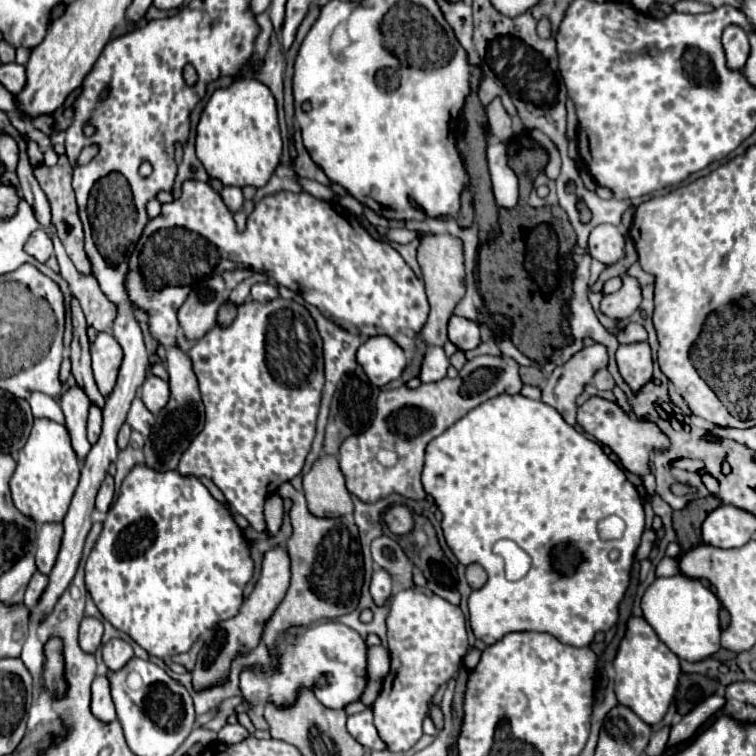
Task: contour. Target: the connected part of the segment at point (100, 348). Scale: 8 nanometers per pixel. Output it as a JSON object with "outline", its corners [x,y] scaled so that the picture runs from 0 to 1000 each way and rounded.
{"outline":[[[130,440],[122,454],[122,491],[130,517],[143,525],[153,509],[156,488],[161,480],[161,464],[146,440]]]}

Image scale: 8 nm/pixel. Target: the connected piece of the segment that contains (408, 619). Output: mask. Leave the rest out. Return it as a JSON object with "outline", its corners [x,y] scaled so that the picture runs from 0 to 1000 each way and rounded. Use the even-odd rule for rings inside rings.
{"outline":[[[542,776],[519,790],[511,816],[516,890],[492,933],[495,956],[516,993],[540,993],[558,975],[558,951],[577,911],[593,901],[619,861],[616,819],[606,800],[593,798],[563,776]]]}

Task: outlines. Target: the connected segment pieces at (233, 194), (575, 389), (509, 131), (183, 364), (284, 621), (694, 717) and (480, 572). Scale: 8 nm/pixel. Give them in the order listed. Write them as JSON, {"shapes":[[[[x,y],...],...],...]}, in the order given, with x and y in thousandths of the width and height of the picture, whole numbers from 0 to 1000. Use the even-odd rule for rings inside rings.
{"shapes":[[[[296,247],[296,250],[291,253],[291,261],[294,261],[294,266],[299,269],[299,274],[302,274],[307,282],[317,279],[320,271],[323,271],[323,258],[320,258],[320,250],[317,250],[317,247]]],[[[788,454],[767,462],[751,480],[738,480],[738,485],[730,491],[722,512],[717,515],[717,530],[733,538],[746,557],[762,562],[762,525],[794,485],[799,485],[796,456]]],[[[656,128],[656,131],[646,139],[643,152],[646,152],[648,176],[651,176],[661,189],[669,189],[669,187],[680,179],[680,171],[677,171],[677,155],[669,149],[661,128]]],[[[228,456],[222,462],[222,480],[220,480],[222,496],[225,496],[225,530],[222,536],[212,544],[204,570],[201,575],[193,581],[190,589],[190,602],[193,602],[193,615],[209,623],[217,620],[233,620],[238,602],[249,594],[251,583],[254,583],[254,570],[257,575],[262,575],[270,565],[270,533],[267,533],[267,522],[262,515],[262,501],[259,493],[254,488],[254,475],[249,467],[243,467],[238,459]]],[[[384,639],[373,640],[368,653],[374,660],[386,660],[386,710],[378,716],[386,742],[386,769],[373,798],[349,827],[347,848],[354,856],[360,856],[370,845],[370,837],[384,827],[410,827],[421,819],[439,819],[463,811],[474,800],[476,779],[481,771],[479,726],[474,713],[474,697],[466,681],[452,681],[447,687],[426,687],[413,681],[407,676],[402,652],[389,647]],[[418,782],[426,782],[426,790]]],[[[939,919],[937,925],[931,925],[931,927],[929,927],[926,933],[921,933],[913,943],[907,943],[899,956],[894,956],[894,959],[889,962],[889,967],[886,967],[886,980],[884,980],[884,983],[892,985],[892,983],[899,983],[899,980],[913,978],[913,975],[921,970],[921,964],[923,964],[939,946],[944,946],[950,938],[958,935],[958,930],[960,930],[960,925],[952,922],[952,919]]],[[[619,747],[616,750],[616,766],[619,766],[619,771],[622,771],[622,776],[624,779],[635,779],[635,776],[640,776],[640,771],[643,771],[643,755],[635,750],[635,747]]]]}

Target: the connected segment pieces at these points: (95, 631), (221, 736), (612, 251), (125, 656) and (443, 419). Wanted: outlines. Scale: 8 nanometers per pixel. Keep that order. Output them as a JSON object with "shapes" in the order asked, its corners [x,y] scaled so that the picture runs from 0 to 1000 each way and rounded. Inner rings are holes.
{"shapes":[[[[111,816],[106,824],[106,856],[114,864],[124,864],[135,851],[138,827],[124,816]]],[[[310,956],[310,959],[299,959],[288,967],[288,980],[291,983],[299,983],[299,985],[307,985],[307,983],[317,983],[323,978],[331,975],[331,967],[323,964],[317,956]]],[[[791,298],[778,316],[778,335],[799,351],[812,351],[825,340],[825,311],[812,298]]],[[[146,845],[138,856],[135,856],[135,874],[140,877],[140,882],[146,888],[156,888],[161,885],[172,872],[177,869],[175,856],[161,848],[161,845]]],[[[635,470],[624,478],[616,478],[603,501],[587,499],[577,507],[558,507],[553,515],[540,515],[532,509],[526,515],[503,517],[495,560],[479,575],[458,578],[450,591],[450,623],[458,631],[460,649],[484,665],[495,665],[516,652],[526,652],[550,663],[561,660],[563,652],[558,647],[556,628],[561,618],[563,589],[635,533],[664,522],[667,517],[675,522],[688,520],[693,507],[685,488],[688,483],[677,472]],[[503,591],[521,594],[526,599],[529,607],[519,620],[505,618],[497,610],[497,597]]]]}

